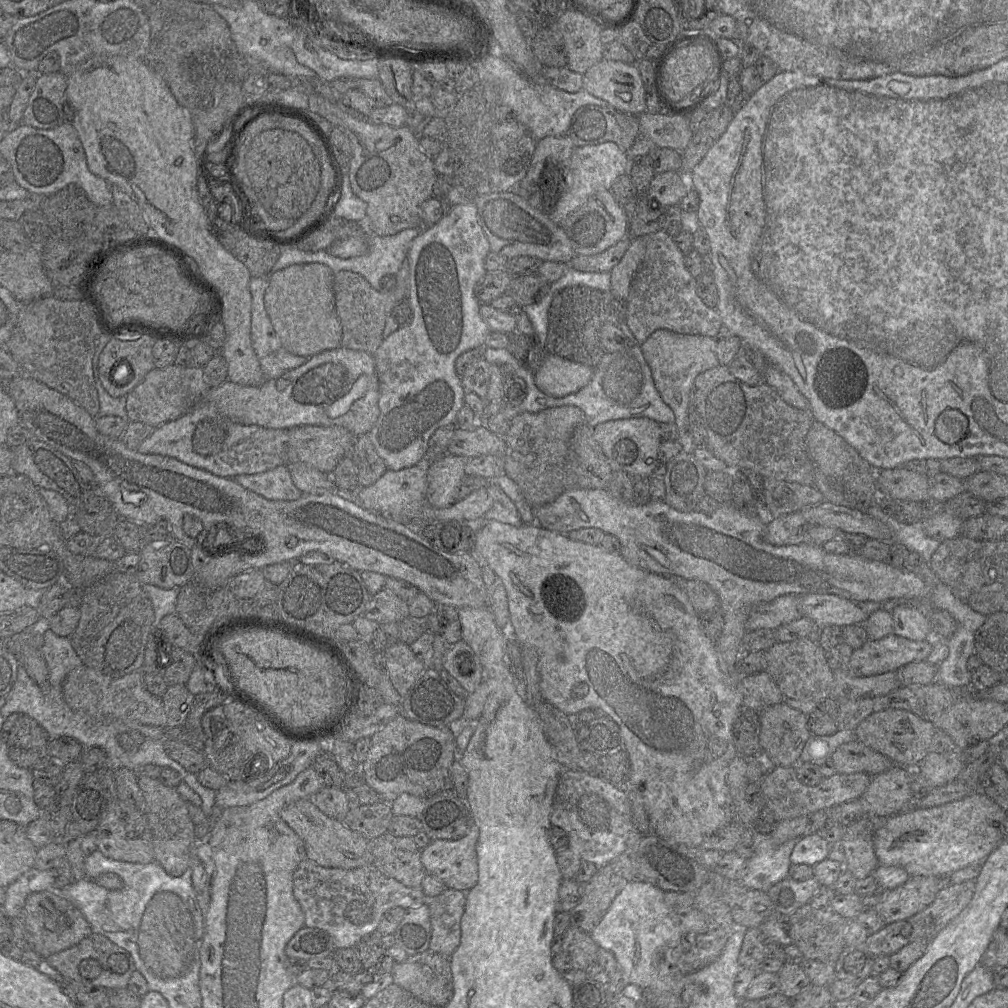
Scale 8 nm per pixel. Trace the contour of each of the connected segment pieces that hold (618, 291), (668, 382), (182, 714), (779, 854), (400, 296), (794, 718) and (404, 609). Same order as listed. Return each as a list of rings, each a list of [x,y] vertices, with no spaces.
[[[646,237],[631,238],[631,243],[620,262],[610,271],[612,295],[625,301],[631,282],[640,267],[646,252]]]
[[[666,329],[654,331],[640,345],[644,358],[651,368],[654,384],[663,401],[672,409],[678,429],[678,441],[683,451],[695,448],[688,432],[688,407],[690,394],[694,392],[694,381],[698,374],[719,365],[713,337],[675,333]]]
[[[182,684],[168,686],[161,697],[166,714],[166,727],[177,727],[186,720],[194,695]]]
[[[755,832],[754,840],[755,852],[749,860],[749,871],[741,884],[766,893],[773,885],[788,877],[790,855],[797,840],[776,845],[770,835]]]
[[[345,270],[334,273],[334,302],[335,311],[342,328],[341,346],[352,350],[364,351],[373,355],[383,341],[383,330],[386,319],[391,314],[392,309],[401,301],[409,299],[409,281],[405,280],[403,283],[397,283],[396,277],[396,287],[394,291],[381,292],[375,290],[369,282],[358,273]]]
[[[786,703],[759,713],[760,746],[777,767],[793,767],[811,736],[808,716]]]
[[[383,588],[371,597],[362,616],[383,625],[392,622],[400,623],[409,615],[407,602]]]

